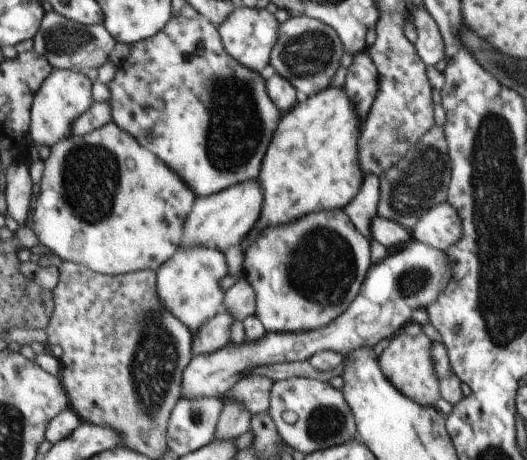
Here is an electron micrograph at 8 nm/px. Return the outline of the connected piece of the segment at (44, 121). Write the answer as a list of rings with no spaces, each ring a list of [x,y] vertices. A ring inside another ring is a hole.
[[[58,69],[50,70],[38,92],[34,94],[32,106],[30,106],[30,127],[28,134],[32,139],[34,147],[52,147],[56,142],[62,141],[70,134],[72,122],[84,114],[93,103],[92,98],[93,83],[89,76],[75,70]]]

